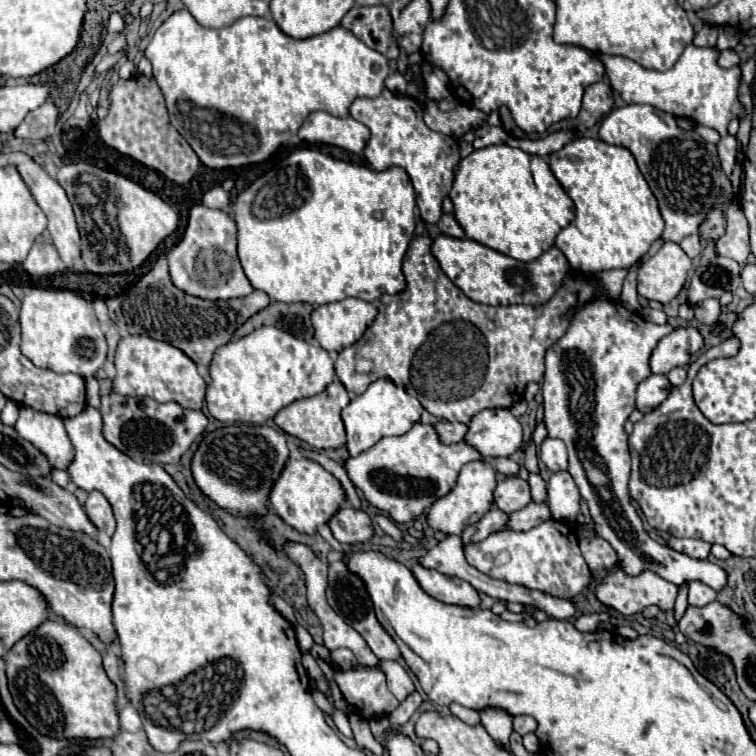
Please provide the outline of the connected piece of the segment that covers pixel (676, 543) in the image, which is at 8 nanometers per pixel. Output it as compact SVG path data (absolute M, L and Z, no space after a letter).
M671 537L667 541L667 545L694 559L707 559L711 555L711 545L707 541L701 541L701 539Z

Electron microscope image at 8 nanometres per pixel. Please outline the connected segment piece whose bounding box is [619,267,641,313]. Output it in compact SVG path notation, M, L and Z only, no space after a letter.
M631 267L629 269L629 275L623 283L623 289L621 289L621 297L619 301L629 309L629 311L635 311L635 313L641 313L641 305L639 305L639 295L637 295L637 281L635 281L635 275L637 275L637 269Z

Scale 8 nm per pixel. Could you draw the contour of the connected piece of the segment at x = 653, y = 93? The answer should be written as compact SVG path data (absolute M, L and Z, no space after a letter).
M687 45L683 55L669 71L651 71L643 69L635 61L617 55L597 55L605 65L611 87L623 97L625 103L647 103L661 111L667 111L675 117L689 117L697 125L711 127L719 135L727 135L727 125L731 119L743 119L747 115L745 107L737 99L737 89L741 83L741 67L723 69L717 65L719 49L717 47L697 47Z

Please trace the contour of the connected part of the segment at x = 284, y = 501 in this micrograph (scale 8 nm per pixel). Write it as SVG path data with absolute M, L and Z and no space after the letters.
M289 457L279 479L273 483L269 491L269 503L273 511L287 525L309 535L313 535L319 525L327 523L343 501L345 501L345 493L341 483L329 471L325 471L317 461L305 459L305 457L299 457L299 459Z

